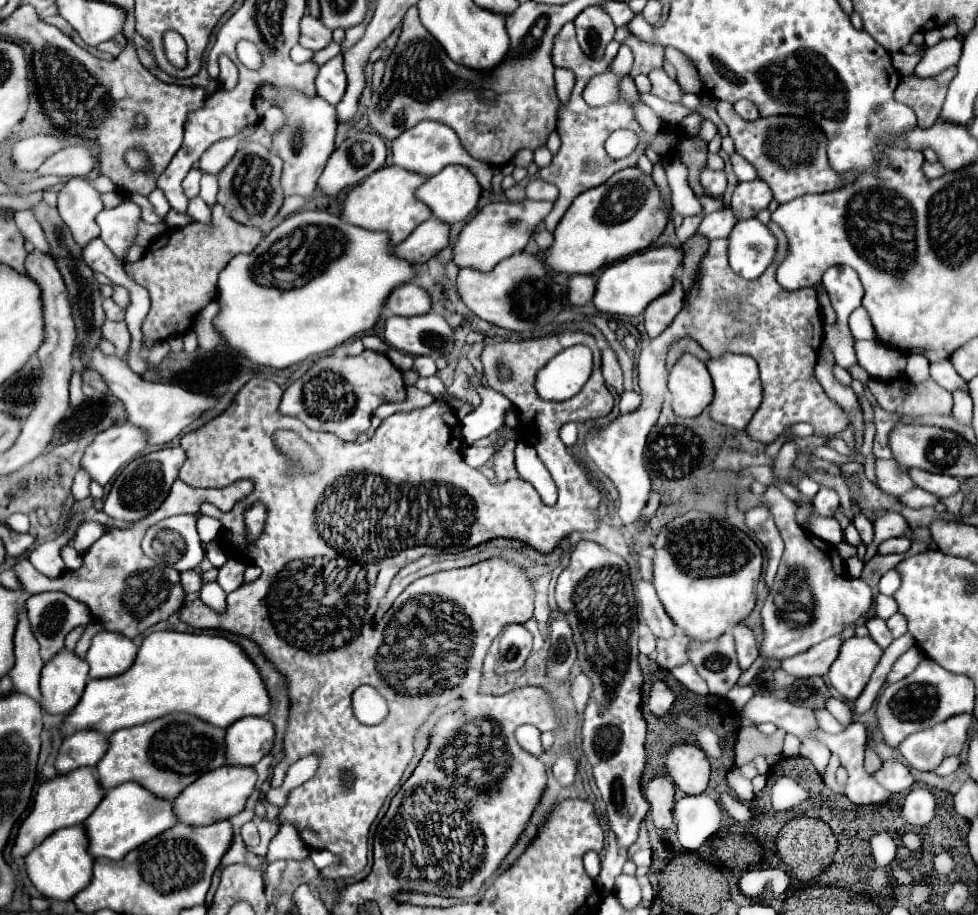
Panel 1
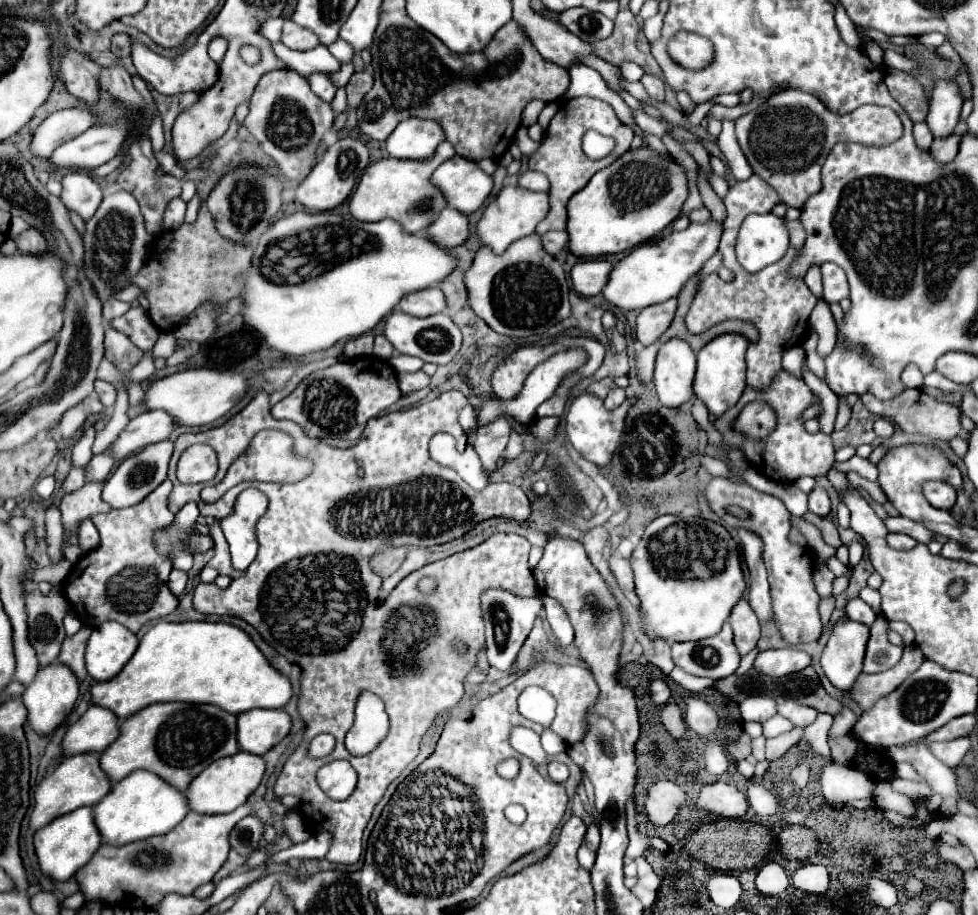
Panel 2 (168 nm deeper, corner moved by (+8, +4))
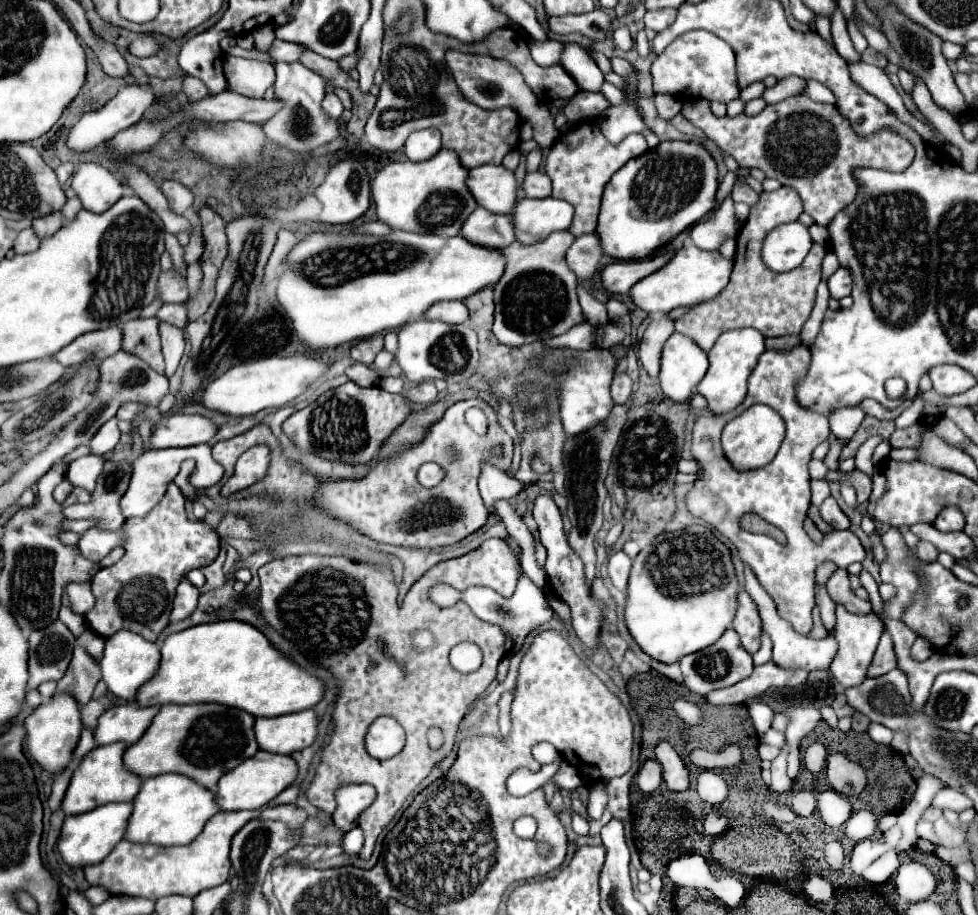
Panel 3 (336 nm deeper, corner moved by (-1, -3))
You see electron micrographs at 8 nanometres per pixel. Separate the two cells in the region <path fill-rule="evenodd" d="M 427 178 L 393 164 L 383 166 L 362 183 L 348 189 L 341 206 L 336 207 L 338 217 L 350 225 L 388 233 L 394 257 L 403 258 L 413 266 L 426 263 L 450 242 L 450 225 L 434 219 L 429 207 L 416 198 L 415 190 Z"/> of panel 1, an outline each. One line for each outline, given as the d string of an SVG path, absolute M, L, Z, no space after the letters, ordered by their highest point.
M391 164L371 173L362 183L348 189L348 195L341 206L336 207L340 219L369 231L388 233L390 245L397 246L406 241L417 226L427 219L432 219L431 210L418 201L415 190L422 186L428 177L420 176L411 171Z
M427 219L411 232L406 241L393 247L394 257L403 258L410 265L426 263L450 242L450 225L438 219Z

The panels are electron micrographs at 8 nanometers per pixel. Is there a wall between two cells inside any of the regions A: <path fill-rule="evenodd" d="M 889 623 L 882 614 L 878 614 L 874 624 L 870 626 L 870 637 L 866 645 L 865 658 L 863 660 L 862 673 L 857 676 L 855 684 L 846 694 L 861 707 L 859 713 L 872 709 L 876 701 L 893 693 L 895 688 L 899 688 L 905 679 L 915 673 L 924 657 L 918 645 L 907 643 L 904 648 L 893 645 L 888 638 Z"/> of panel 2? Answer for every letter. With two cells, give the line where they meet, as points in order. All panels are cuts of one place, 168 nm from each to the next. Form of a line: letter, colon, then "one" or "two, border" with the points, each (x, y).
A: two, border (904, 648), (900, 659), (889, 668), (874, 673), (862, 672)

